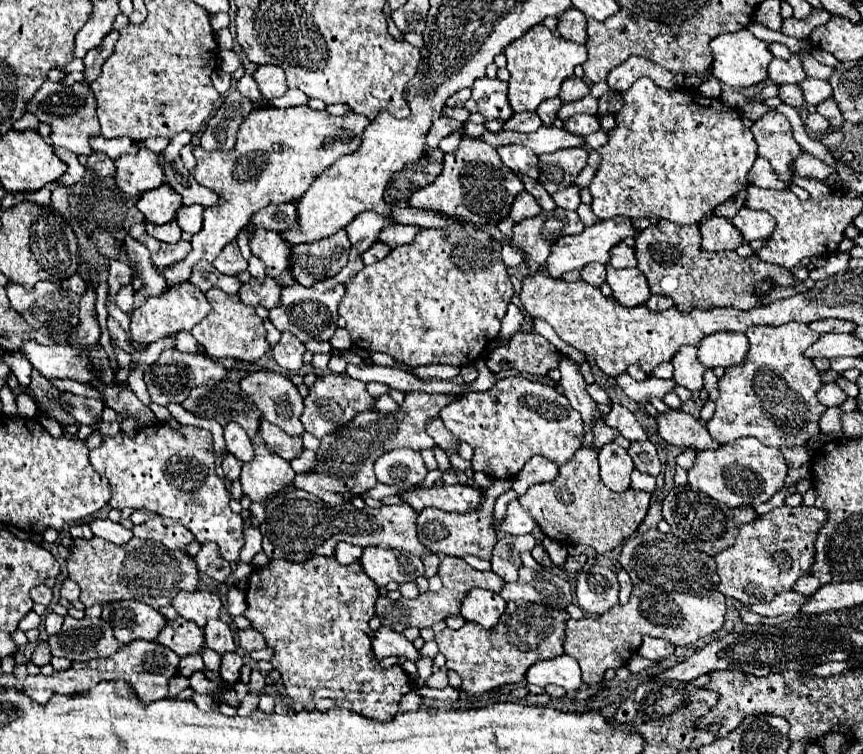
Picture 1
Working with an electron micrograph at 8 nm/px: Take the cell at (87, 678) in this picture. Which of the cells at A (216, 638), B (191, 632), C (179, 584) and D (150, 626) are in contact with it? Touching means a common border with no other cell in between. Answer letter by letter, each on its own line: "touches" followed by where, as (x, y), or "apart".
A: apart
B: touches (167, 647)
C: apart
D: touches (138, 639)

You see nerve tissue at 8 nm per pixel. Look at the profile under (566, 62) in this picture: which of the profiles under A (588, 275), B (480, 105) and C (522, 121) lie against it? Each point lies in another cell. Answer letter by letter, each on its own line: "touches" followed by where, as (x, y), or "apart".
A: apart
B: touches (508, 99)
C: touches (525, 110)

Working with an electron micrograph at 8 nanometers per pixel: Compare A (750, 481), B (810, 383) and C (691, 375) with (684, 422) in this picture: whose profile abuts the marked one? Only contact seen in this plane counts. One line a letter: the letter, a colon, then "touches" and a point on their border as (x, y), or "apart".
A: touches (710, 449)
B: touches (711, 436)
C: apart

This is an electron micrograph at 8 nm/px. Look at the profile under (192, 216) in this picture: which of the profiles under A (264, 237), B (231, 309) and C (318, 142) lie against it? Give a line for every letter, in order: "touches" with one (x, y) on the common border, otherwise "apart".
A: apart
B: apart
C: touches (202, 222)

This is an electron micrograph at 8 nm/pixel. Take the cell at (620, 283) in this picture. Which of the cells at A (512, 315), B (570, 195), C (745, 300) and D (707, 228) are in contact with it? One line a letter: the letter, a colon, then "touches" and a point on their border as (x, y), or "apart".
A: apart
B: apart
C: touches (646, 279)
D: apart

